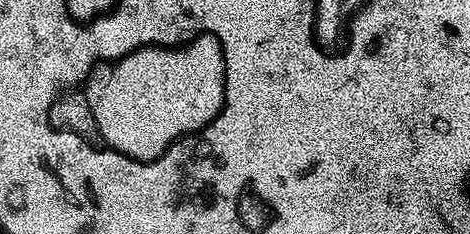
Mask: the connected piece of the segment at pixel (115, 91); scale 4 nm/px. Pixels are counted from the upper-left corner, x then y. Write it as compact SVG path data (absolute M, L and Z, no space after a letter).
M195 30L191 38L179 38L179 42L143 42L139 49L131 46L131 52L123 50L119 58L123 58L119 66L99 70L83 84L83 93L98 124L98 135L110 149L139 162L151 162L177 139L198 133L209 125L222 97L225 70L219 30Z

